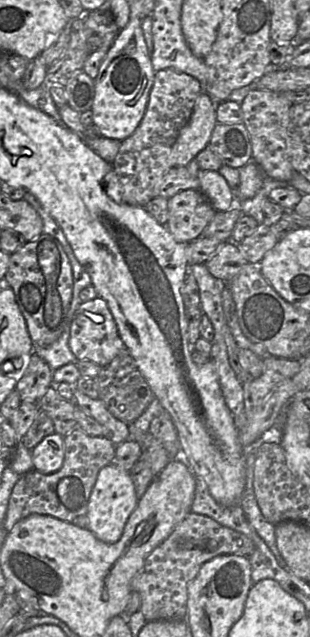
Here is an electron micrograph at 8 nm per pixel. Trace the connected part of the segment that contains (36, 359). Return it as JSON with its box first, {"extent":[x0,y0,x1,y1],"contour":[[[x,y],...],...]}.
{"extent":[16,353,53,402],"contour":[[[36,353],[31,355],[29,365],[16,385],[22,401],[37,402],[53,384],[53,370]]]}

